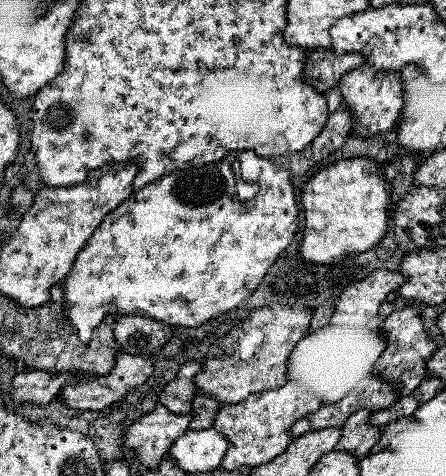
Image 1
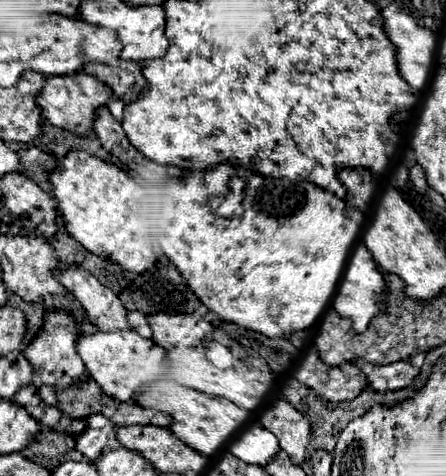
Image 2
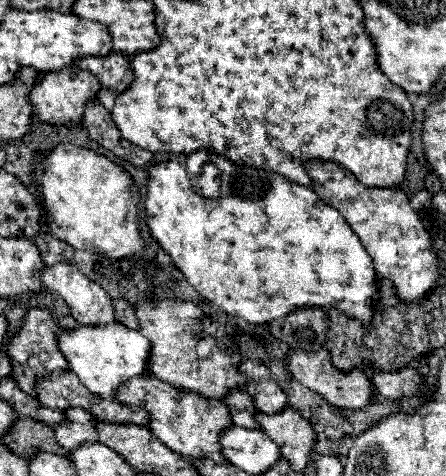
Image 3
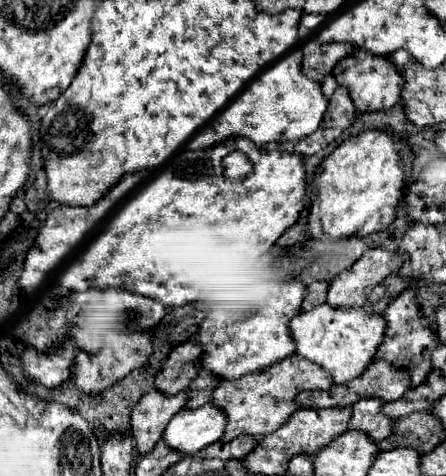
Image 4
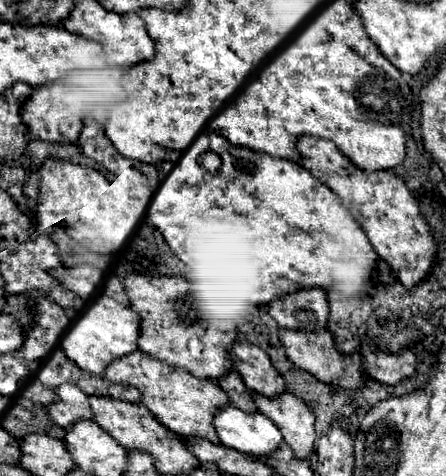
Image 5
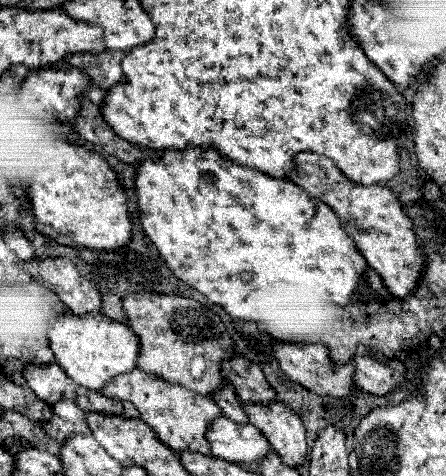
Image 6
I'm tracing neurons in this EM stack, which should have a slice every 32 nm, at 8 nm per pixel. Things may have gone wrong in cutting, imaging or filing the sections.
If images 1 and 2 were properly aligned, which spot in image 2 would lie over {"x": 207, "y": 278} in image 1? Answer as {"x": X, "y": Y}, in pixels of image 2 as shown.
{"x": 248, "y": 288}

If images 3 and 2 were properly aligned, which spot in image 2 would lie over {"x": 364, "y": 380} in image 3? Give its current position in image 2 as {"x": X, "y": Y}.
{"x": 353, "y": 372}

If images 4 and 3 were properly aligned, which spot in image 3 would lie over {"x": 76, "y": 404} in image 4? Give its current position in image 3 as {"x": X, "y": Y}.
{"x": 367, "y": 415}

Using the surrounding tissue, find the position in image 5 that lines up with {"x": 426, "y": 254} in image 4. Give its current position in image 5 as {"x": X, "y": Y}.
{"x": 36, "y": 269}

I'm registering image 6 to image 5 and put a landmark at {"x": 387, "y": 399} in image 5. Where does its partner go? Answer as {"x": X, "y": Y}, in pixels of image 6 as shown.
{"x": 381, "y": 411}

